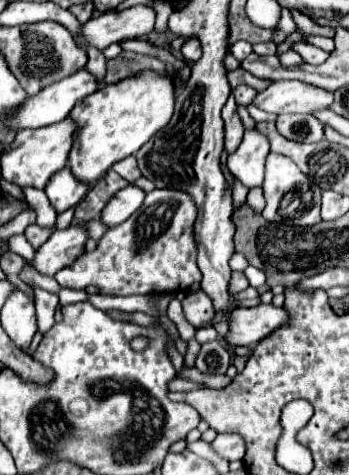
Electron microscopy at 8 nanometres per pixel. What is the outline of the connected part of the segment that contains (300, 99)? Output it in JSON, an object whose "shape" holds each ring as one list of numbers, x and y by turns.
{"shape":[[275,80,257,94,253,104,273,114,315,114,327,110,333,100,333,92,325,88,301,80]]}

